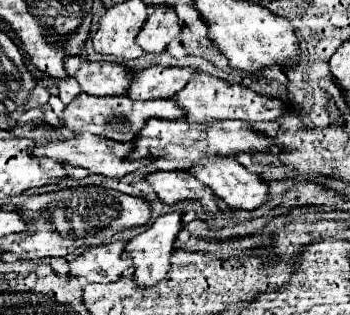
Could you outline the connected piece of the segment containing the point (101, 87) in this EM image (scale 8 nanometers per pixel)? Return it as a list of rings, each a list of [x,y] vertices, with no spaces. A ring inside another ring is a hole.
[[[69,57],[65,69],[87,95],[125,95],[133,81],[133,73],[119,63],[91,63],[83,57]]]

